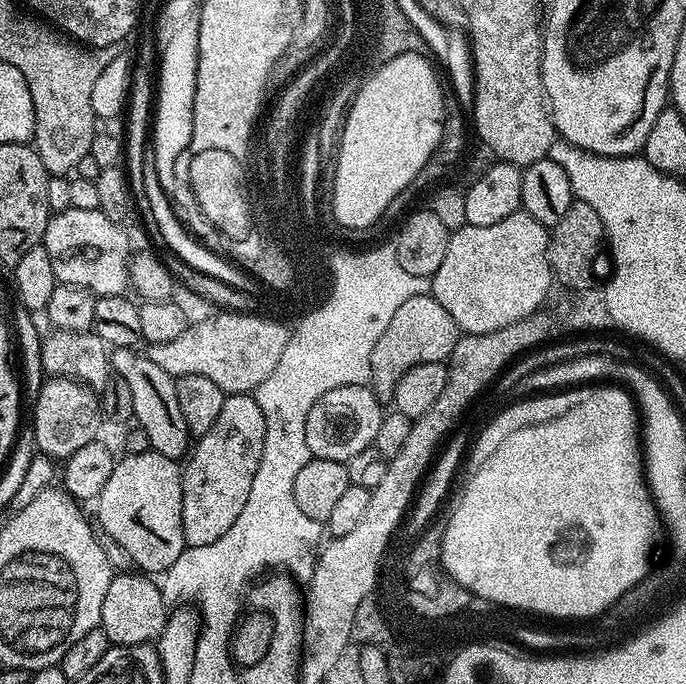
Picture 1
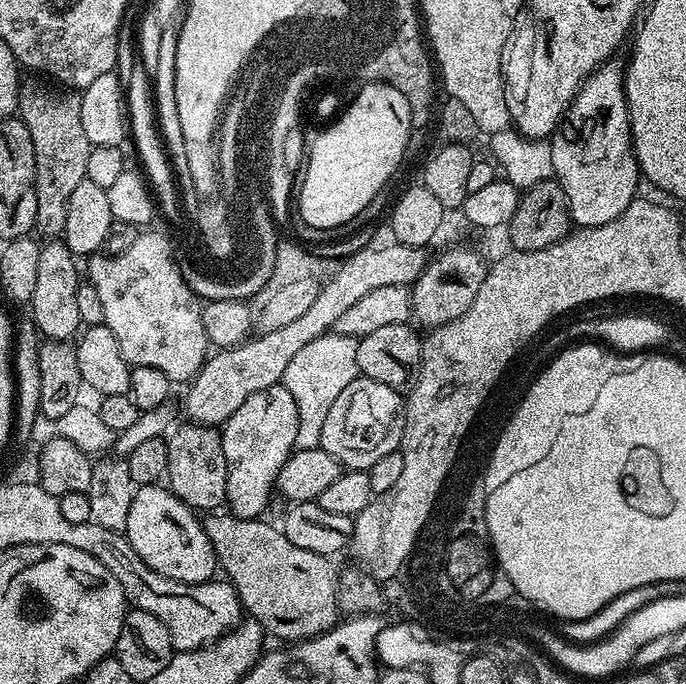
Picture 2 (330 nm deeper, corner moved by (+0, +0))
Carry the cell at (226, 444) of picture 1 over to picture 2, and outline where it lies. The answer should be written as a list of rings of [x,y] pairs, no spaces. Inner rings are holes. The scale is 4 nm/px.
[[[283,383],[275,384],[274,386],[270,386],[266,390],[258,390],[258,394],[250,394],[250,398],[246,398],[246,402],[242,402],[242,406],[238,406],[238,410],[234,410],[234,414],[230,414],[230,418],[225,420],[222,425],[222,431],[220,432],[222,451],[225,455],[226,460],[226,508],[227,511],[231,512],[232,515],[237,516],[238,518],[246,518],[247,520],[255,520],[257,518],[263,517],[265,515],[264,511],[268,508],[268,503],[272,500],[272,492],[274,496],[274,489],[276,488],[276,479],[278,478],[278,474],[282,470],[282,466],[287,462],[289,458],[291,458],[294,449],[296,448],[296,439],[298,438],[298,406],[294,403],[294,394],[290,394],[290,390],[286,390],[283,386]]]

